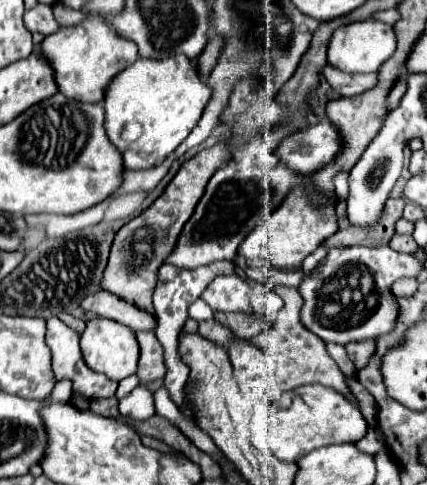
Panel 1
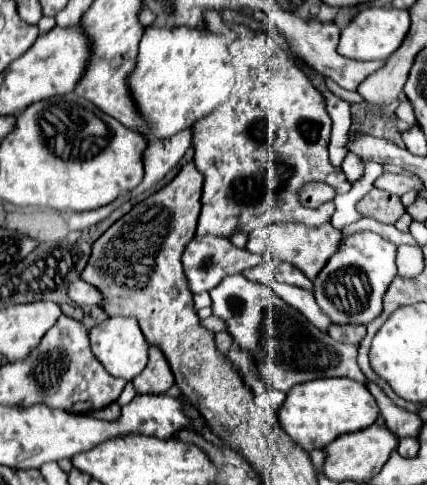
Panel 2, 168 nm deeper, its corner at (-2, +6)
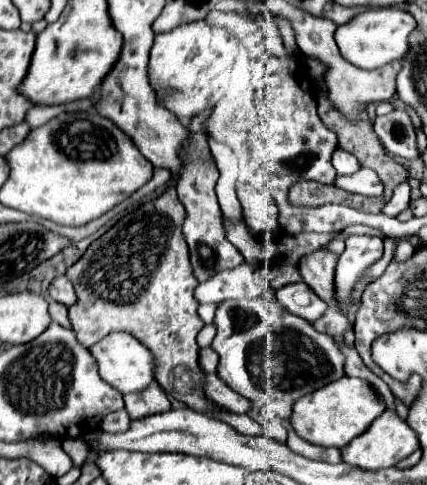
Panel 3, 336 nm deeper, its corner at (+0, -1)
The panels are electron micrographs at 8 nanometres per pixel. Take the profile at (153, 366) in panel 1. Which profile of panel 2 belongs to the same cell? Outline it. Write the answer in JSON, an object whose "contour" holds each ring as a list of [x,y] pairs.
{"contour":[[[150,344],[148,364],[140,376],[132,380],[138,394],[164,394],[172,384],[174,376],[168,368],[168,360],[164,360],[164,354],[160,354],[160,348]]]}

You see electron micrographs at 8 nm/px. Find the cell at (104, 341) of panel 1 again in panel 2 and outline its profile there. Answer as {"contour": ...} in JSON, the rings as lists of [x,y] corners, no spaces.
{"contour":[[[112,316],[112,318],[106,318],[104,322],[96,324],[90,330],[90,348],[92,348],[92,354],[96,356],[96,360],[112,376],[118,376],[124,380],[132,380],[134,376],[138,376],[146,368],[146,362],[148,362],[148,342],[146,342],[144,334],[140,332],[136,318]]]}

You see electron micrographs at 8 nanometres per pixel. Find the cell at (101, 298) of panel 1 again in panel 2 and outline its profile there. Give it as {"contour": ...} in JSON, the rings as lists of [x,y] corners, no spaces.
{"contour":[[[78,280],[78,282],[74,282],[74,284],[70,284],[68,286],[68,296],[72,298],[72,302],[76,302],[78,306],[84,306],[84,304],[88,304],[88,306],[100,306],[102,304],[102,296],[100,296],[100,290],[96,288],[96,286],[92,286],[92,284],[88,284],[88,282],[84,282],[84,280]]]}

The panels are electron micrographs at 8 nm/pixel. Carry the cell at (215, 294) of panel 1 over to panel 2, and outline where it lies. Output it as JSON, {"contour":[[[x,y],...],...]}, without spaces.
{"contour":[[[242,274],[224,278],[210,290],[212,312],[228,324],[228,332],[234,344],[248,350],[260,368],[260,376],[268,386],[288,392],[292,386],[330,376],[344,376],[368,386],[366,376],[356,364],[358,348],[352,344],[340,344],[316,326],[304,320],[300,312],[284,304],[270,288],[248,280]]]}

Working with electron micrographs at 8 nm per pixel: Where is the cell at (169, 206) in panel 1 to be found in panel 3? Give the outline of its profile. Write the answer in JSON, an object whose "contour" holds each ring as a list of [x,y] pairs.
{"contour":[[[168,187],[158,199],[140,205],[136,211],[122,217],[114,227],[110,227],[100,239],[96,239],[84,255],[66,271],[66,277],[72,281],[78,301],[70,305],[68,317],[78,341],[84,347],[90,347],[114,331],[126,331],[144,343],[156,359],[156,379],[160,387],[170,393],[174,399],[186,403],[196,411],[216,409],[200,393],[204,383],[204,373],[198,365],[198,343],[196,335],[204,327],[204,321],[198,315],[198,301],[194,299],[194,289],[198,281],[194,279],[186,241],[182,239],[182,221],[186,211],[178,201],[176,187]]]}

